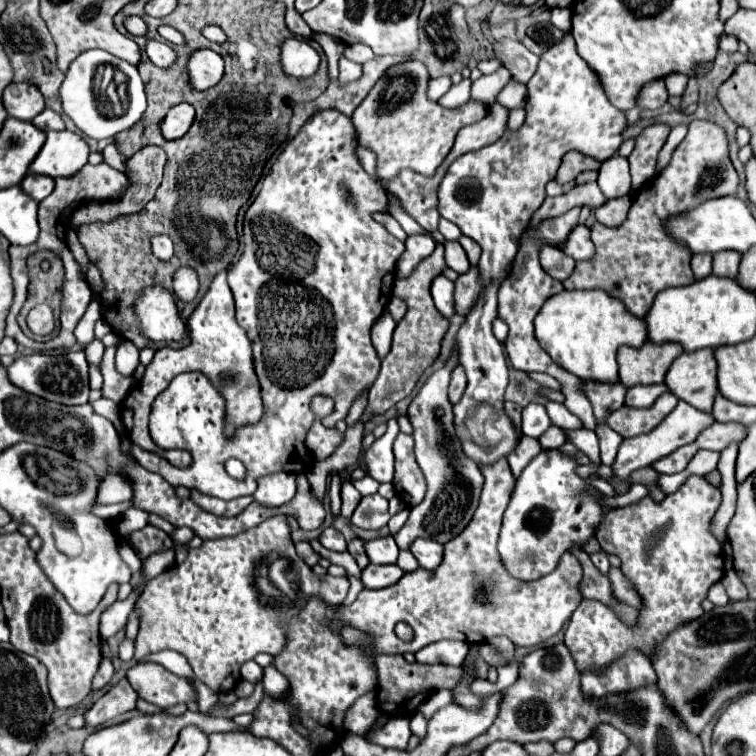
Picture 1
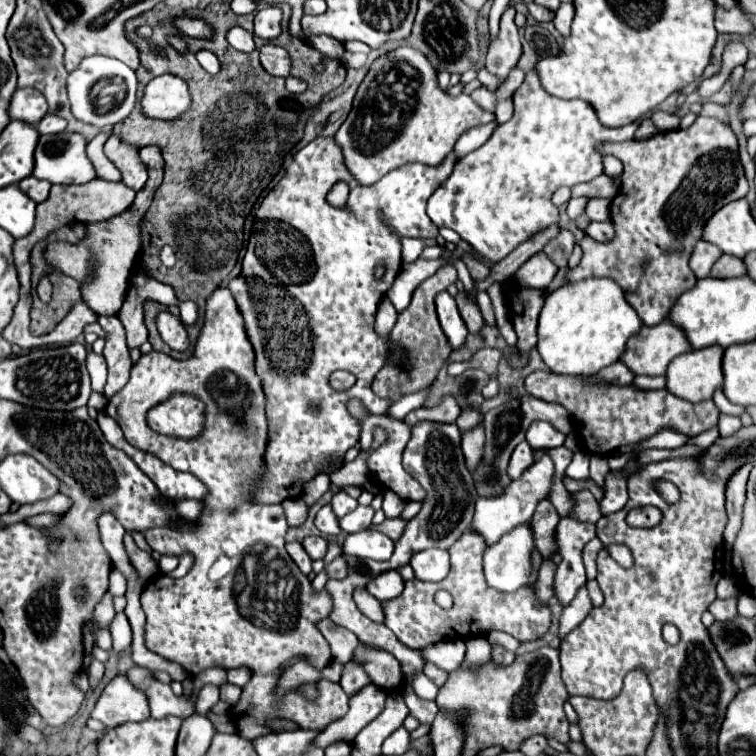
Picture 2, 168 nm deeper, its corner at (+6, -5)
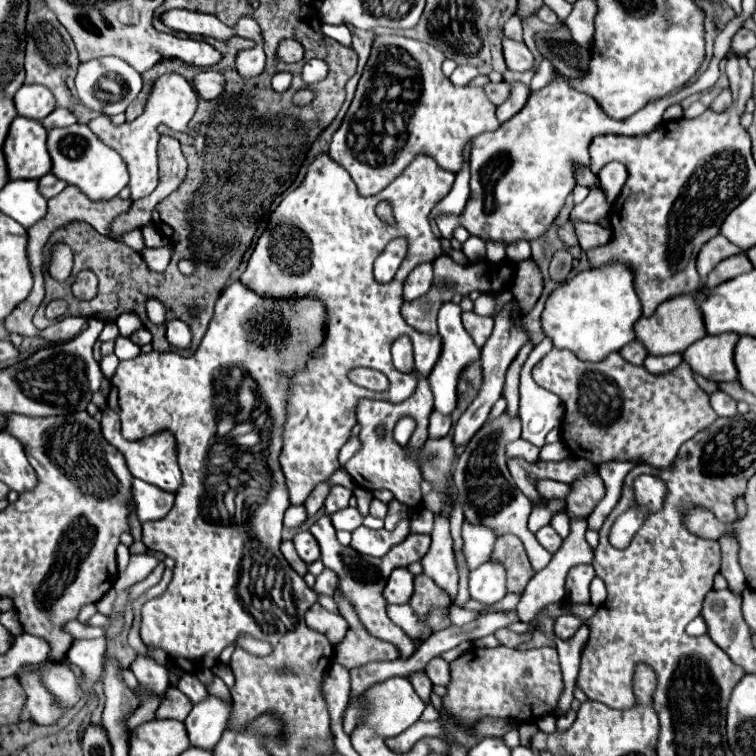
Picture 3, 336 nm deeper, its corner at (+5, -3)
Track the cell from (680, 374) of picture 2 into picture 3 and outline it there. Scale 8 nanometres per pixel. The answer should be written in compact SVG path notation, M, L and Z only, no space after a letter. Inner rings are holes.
M722 333L722 335L716 335L716 337L706 335L684 351L684 361L692 367L694 373L700 373L706 379L736 381L738 379L738 369L734 365L734 347L736 347L738 339L740 339L740 335L736 335L736 333Z

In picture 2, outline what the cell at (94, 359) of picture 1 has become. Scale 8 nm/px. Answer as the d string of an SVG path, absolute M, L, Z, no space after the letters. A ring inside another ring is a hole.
M87 351L87 371L91 375L91 387L93 391L103 393L105 381L107 381L107 363L103 359L103 355L97 355L95 351Z

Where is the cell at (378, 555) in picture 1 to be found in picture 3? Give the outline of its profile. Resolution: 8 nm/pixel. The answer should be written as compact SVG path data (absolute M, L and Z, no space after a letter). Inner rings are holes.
M410 519L400 521L400 525L396 525L396 529L390 533L386 529L374 531L368 527L358 527L352 531L352 543L350 547L356 549L358 553L364 555L372 555L372 557L384 557L392 545L404 541L404 537L410 533Z

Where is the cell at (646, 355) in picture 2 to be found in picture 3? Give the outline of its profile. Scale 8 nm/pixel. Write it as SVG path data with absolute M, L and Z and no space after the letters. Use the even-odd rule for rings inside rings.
M704 285L694 293L672 297L672 299L660 303L652 317L638 319L638 323L634 325L636 339L640 343L644 343L644 347L648 349L650 355L668 355L668 353L676 353L676 351L686 351L692 343L696 343L698 339L702 339L706 335L704 319L700 317L700 307L696 305L696 295L702 289L704 289Z

